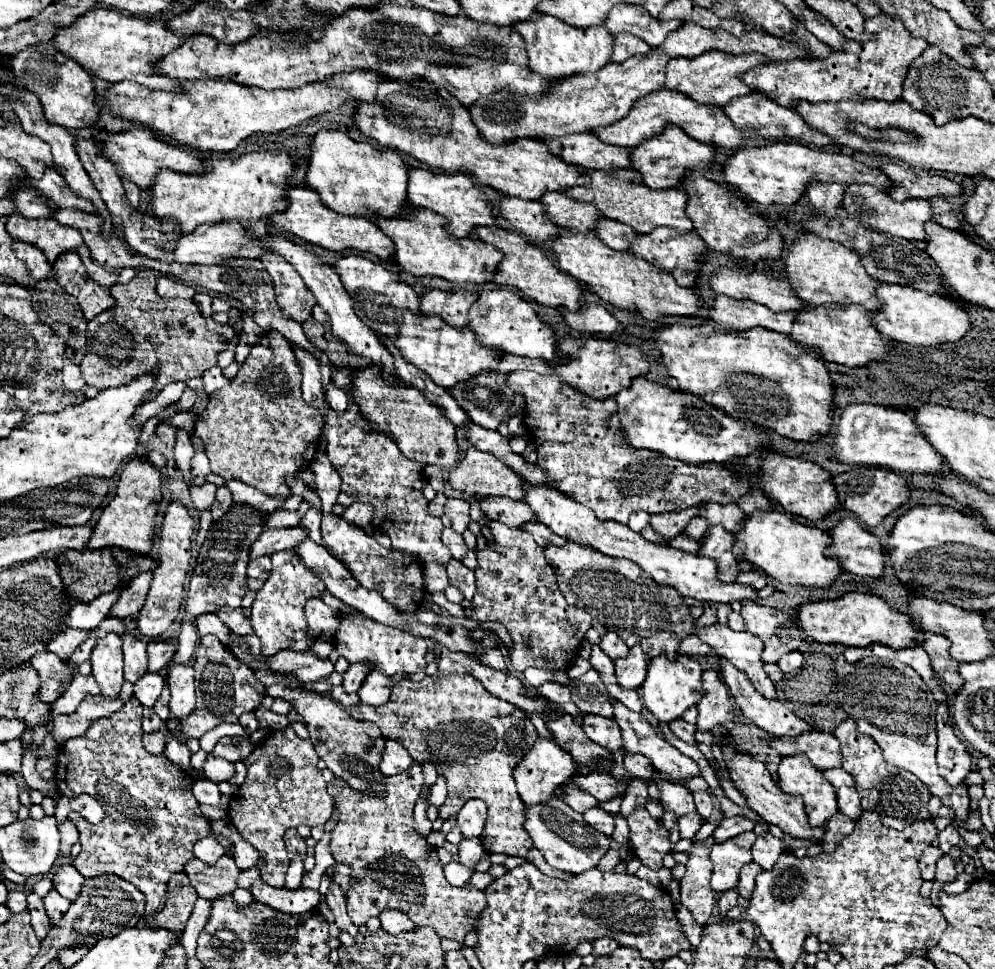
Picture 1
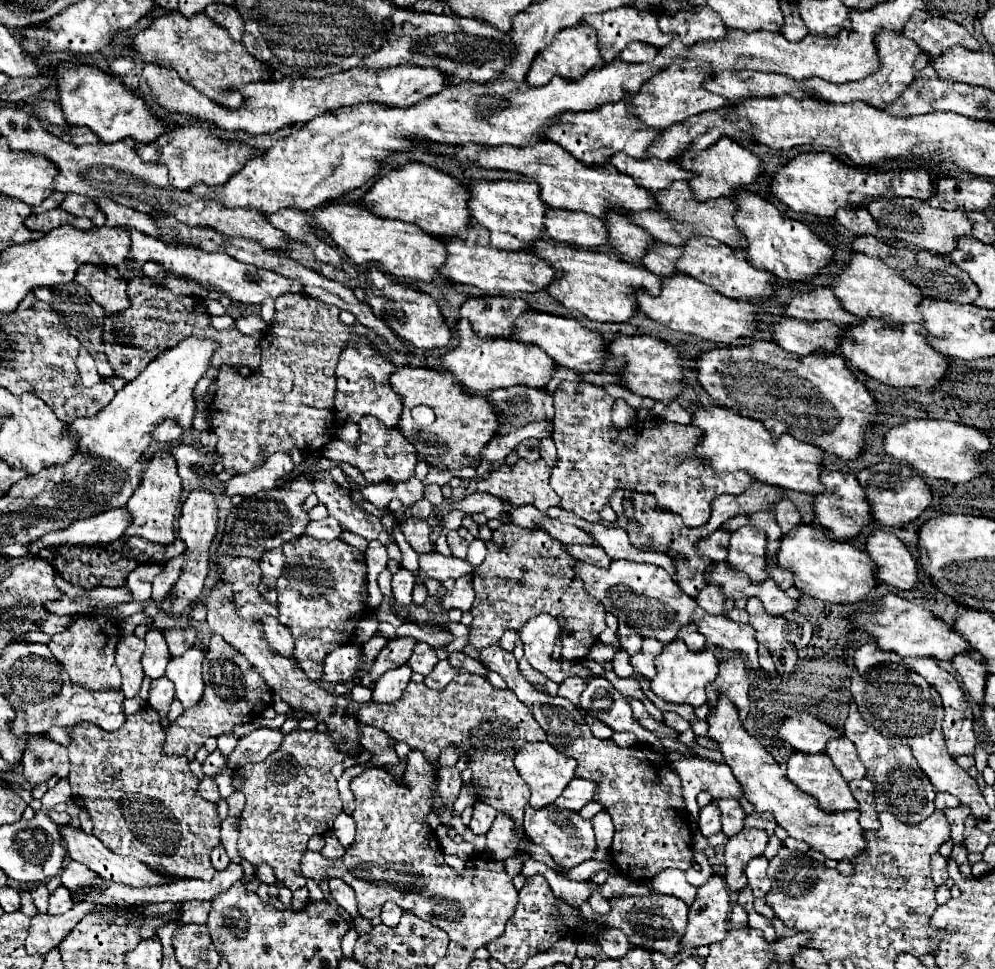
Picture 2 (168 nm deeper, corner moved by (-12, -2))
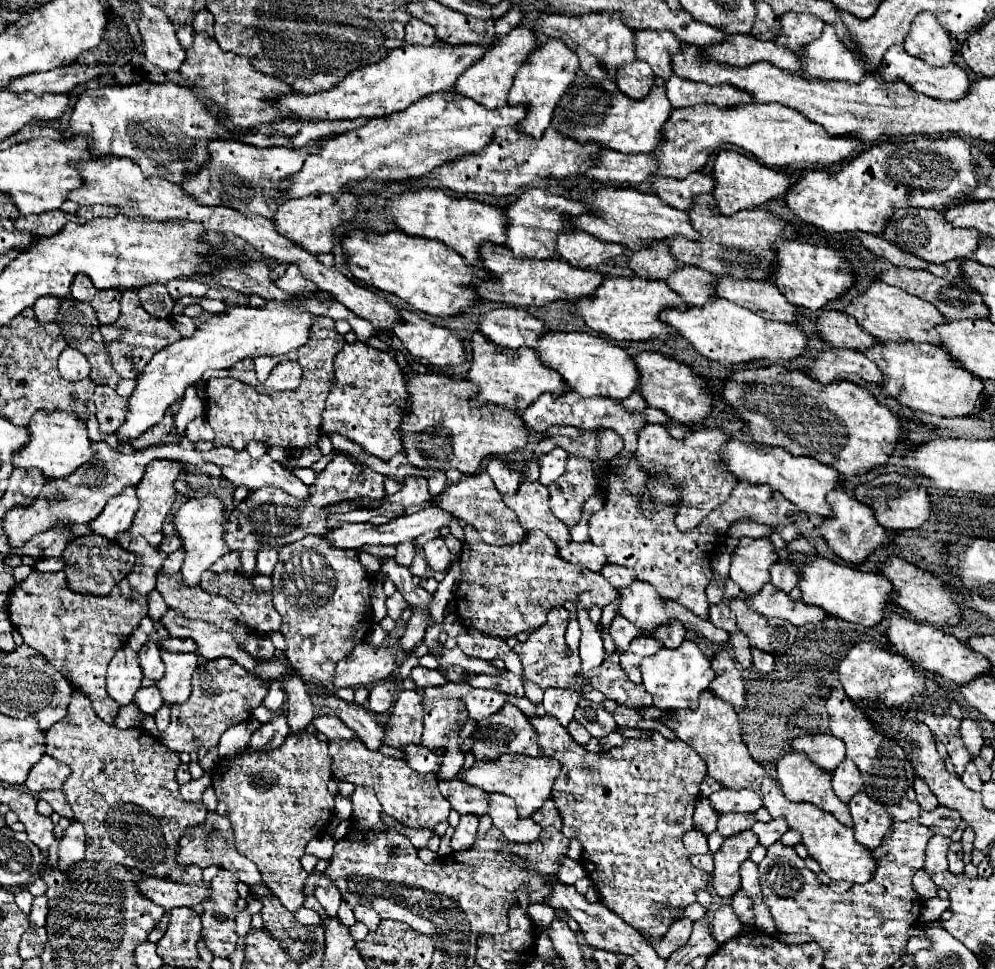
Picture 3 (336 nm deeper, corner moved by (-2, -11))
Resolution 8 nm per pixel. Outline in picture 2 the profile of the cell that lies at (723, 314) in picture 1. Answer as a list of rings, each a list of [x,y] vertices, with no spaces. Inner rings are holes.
[[[782,317],[780,321],[772,321],[768,331],[772,333],[772,339],[782,345],[782,349],[796,353],[796,355],[810,355],[816,349],[824,349],[824,351],[832,351],[838,353],[838,335],[842,333],[838,325],[828,323],[828,321],[802,321],[802,319],[794,319],[794,317]]]

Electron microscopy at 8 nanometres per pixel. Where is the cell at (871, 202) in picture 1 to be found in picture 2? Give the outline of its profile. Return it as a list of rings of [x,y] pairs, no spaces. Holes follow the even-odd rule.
[[[896,197],[896,199],[874,199],[866,205],[868,213],[876,219],[878,231],[882,239],[898,239],[906,241],[908,247],[926,249],[932,253],[952,253],[956,247],[956,239],[970,235],[972,225],[966,219],[966,213],[962,211],[940,211],[930,207],[928,203],[922,203],[920,199],[912,197]]]

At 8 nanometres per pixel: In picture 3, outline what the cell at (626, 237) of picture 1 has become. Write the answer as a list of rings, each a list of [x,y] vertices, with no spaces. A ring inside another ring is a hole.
[[[694,266],[678,268],[666,282],[690,306],[702,306],[702,304],[708,304],[710,300],[716,298],[716,294],[714,294],[716,276],[712,276],[706,270],[694,268]]]

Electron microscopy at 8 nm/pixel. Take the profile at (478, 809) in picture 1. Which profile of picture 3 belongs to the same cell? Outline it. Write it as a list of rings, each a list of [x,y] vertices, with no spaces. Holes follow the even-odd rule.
[[[462,816],[460,824],[456,826],[456,832],[452,836],[452,850],[466,850],[474,844],[478,834],[478,816]]]

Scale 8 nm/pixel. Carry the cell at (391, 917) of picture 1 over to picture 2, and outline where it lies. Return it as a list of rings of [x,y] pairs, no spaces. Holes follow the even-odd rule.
[[[386,903],[386,905],[382,907],[380,919],[382,919],[384,925],[396,927],[396,923],[400,923],[400,915],[404,915],[404,909],[400,909],[400,907],[394,905],[394,903]]]

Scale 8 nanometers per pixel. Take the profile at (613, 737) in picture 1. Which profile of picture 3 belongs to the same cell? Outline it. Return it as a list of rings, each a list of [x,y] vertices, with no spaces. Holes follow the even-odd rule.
[[[572,720],[572,722],[570,722],[568,732],[570,732],[570,736],[572,736],[578,744],[582,744],[582,746],[586,746],[586,744],[588,744],[588,740],[592,738],[592,736],[590,736],[590,732],[588,732],[580,722],[576,722],[576,720]]]

